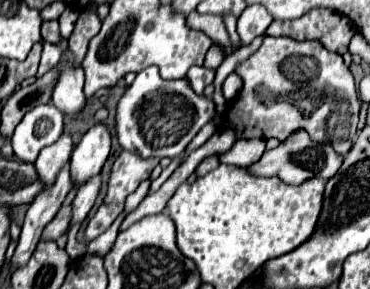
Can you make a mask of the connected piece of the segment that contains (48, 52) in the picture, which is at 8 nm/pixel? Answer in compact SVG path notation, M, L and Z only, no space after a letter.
M64 40L64 42L58 44L58 46L46 42L46 44L42 46L42 58L40 58L40 68L38 68L38 72L48 72L50 68L54 68L54 66L58 64L60 54L62 54L62 46L68 46L68 42Z

